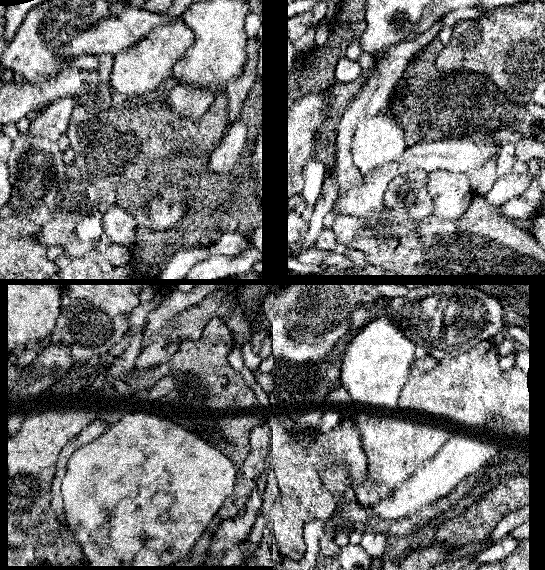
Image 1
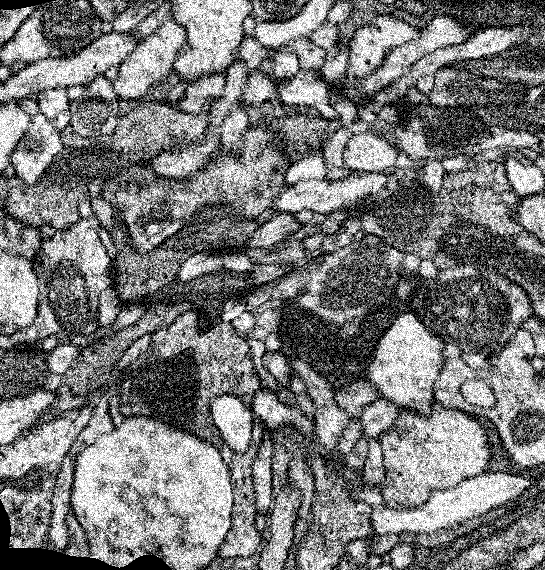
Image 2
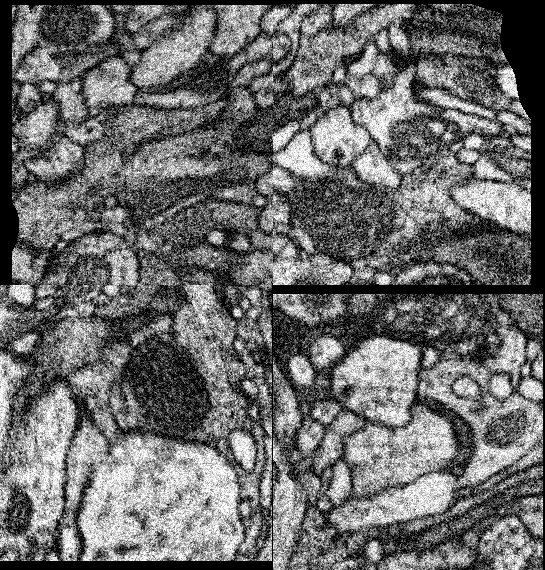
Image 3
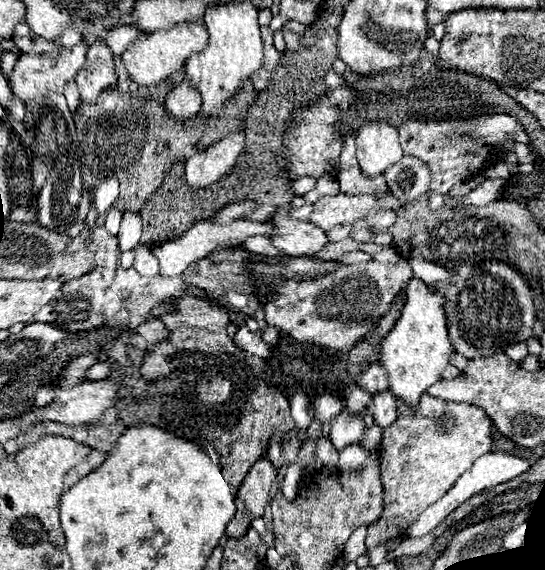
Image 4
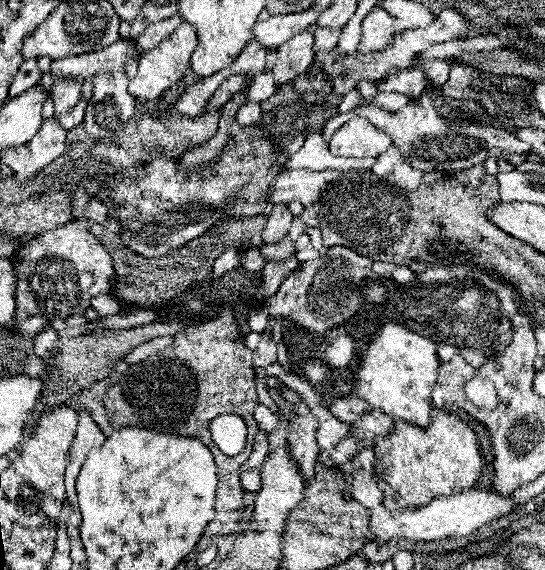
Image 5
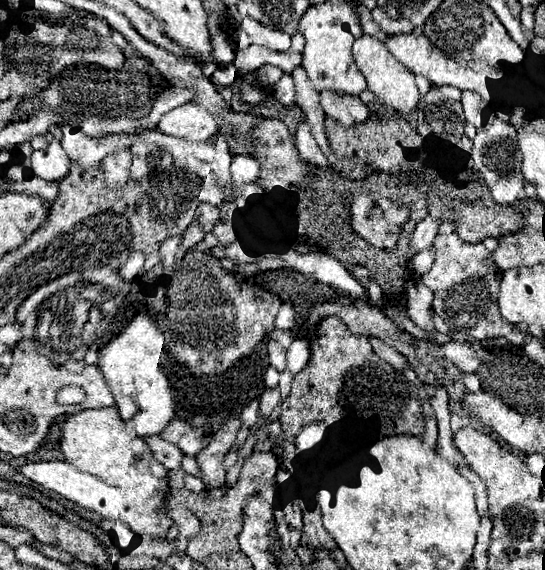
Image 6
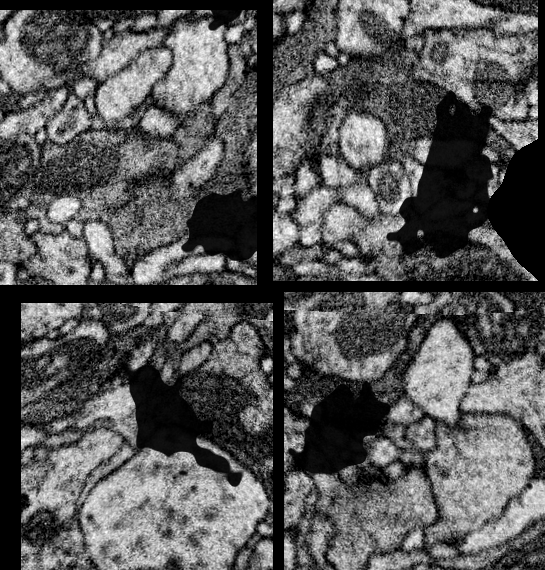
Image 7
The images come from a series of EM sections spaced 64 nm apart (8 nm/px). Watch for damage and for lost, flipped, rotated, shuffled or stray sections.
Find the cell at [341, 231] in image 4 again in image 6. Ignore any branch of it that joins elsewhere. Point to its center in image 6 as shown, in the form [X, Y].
[225, 235]

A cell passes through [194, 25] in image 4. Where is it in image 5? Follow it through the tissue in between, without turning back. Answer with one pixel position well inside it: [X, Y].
[164, 67]

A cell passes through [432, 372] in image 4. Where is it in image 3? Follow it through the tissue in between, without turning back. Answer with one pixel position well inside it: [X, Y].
[376, 381]

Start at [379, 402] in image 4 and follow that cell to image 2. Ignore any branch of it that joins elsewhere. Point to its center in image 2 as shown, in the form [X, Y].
[380, 418]

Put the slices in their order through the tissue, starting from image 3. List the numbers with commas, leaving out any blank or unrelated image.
3, 5, 2, 6, 1, 7, 4

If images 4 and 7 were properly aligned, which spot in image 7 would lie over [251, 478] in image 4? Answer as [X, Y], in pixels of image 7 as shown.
[289, 488]

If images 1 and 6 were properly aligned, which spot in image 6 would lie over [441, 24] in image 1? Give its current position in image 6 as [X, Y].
[118, 23]

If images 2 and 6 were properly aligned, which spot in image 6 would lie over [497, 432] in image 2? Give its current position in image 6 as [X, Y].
[56, 428]

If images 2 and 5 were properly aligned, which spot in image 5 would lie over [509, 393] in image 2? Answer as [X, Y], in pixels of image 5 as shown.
[513, 395]

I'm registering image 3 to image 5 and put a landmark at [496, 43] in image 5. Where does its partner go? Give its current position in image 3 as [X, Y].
[464, 22]

